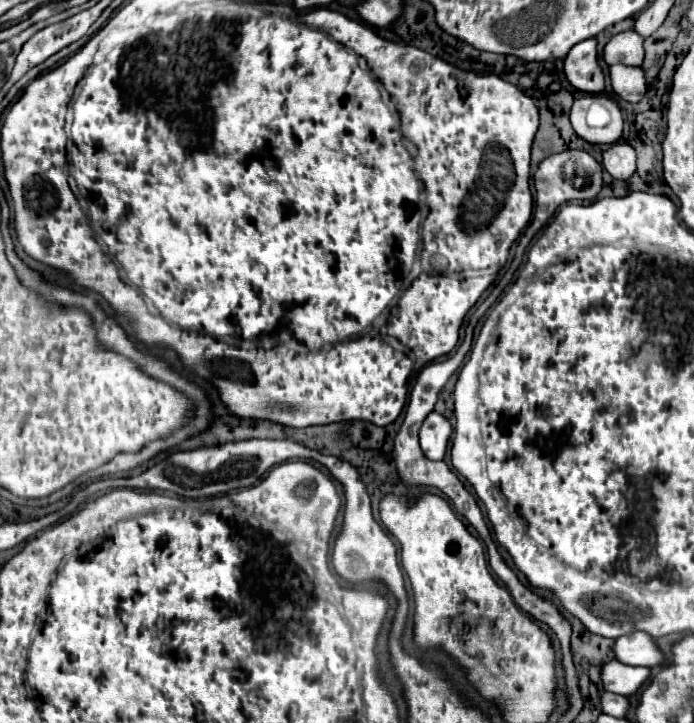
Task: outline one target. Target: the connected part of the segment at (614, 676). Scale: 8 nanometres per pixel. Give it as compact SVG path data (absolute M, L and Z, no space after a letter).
M612 660L602 668L604 690L614 692L614 694L622 694L622 696L636 694L648 678L650 678L650 668L626 666L618 660Z

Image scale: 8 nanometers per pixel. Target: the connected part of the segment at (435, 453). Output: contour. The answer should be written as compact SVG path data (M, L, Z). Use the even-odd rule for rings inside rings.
M432 412L420 428L420 446L430 460L444 460L448 440L452 436L452 424L438 412Z

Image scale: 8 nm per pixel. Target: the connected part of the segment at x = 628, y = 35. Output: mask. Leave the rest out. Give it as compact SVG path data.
M634 30L620 32L610 38L610 42L604 46L604 62L608 66L612 64L626 64L626 66L642 66L644 60L644 38L636 34Z

